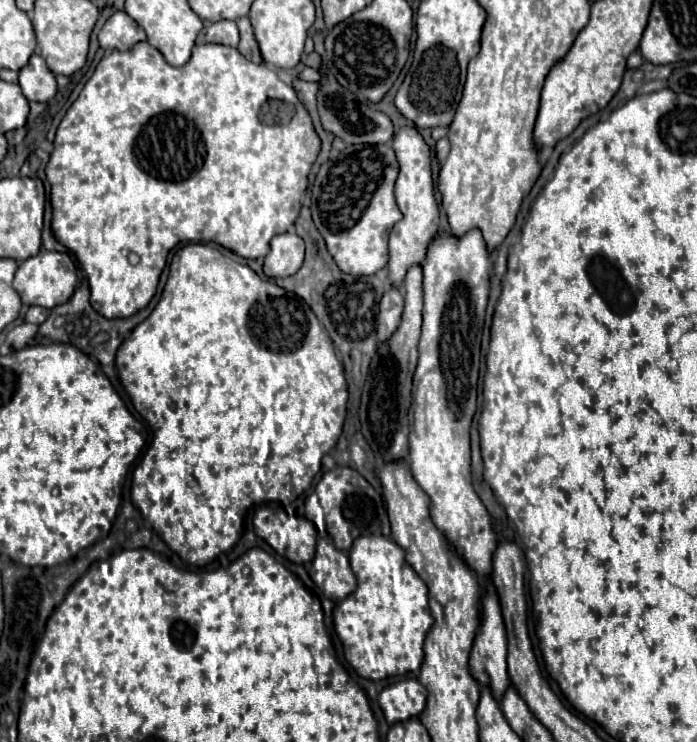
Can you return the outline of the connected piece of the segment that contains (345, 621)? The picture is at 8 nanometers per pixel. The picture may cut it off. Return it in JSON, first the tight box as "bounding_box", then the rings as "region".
{"bounding_box":[334,535,434,681],"region":[[[366,535],[356,539],[356,543],[350,549],[350,565],[358,579],[358,589],[334,609],[334,629],[344,645],[346,661],[354,667],[354,671],[360,677],[372,679],[372,681],[416,673],[424,659],[426,635],[434,625],[434,619],[428,607],[426,583],[404,561],[404,551],[394,541],[380,535]]]}

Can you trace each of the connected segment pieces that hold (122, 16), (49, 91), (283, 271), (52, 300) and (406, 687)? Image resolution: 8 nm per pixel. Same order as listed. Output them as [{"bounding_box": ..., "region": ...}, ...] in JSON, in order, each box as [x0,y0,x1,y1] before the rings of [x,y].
[{"bounding_box":[98,11,146,51],"region":[[[118,11],[104,23],[104,27],[98,33],[98,41],[102,49],[128,51],[132,45],[146,41],[146,33],[124,11]]]},{"bounding_box":[20,55,56,103],"region":[[[32,55],[20,71],[20,87],[28,101],[48,103],[56,95],[56,77],[40,55]]]},{"bounding_box":[264,233,304,277],"region":[[[282,233],[270,241],[270,253],[264,261],[268,277],[290,277],[304,263],[304,241],[296,233]]]},{"bounding_box":[14,249,78,309],"region":[[[42,249],[38,255],[20,263],[20,267],[14,275],[14,289],[20,295],[24,305],[40,305],[40,307],[52,309],[56,305],[64,305],[74,295],[76,281],[78,281],[76,267],[68,253]]]},{"bounding_box":[378,679,426,725],"region":[[[402,679],[398,683],[392,683],[386,687],[378,703],[384,711],[384,717],[390,725],[404,723],[412,717],[420,717],[420,713],[426,707],[426,689],[416,679]]]}]

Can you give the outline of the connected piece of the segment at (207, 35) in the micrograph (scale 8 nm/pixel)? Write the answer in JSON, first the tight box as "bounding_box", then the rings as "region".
{"bounding_box":[196,21,238,47],"region":[[[218,21],[202,29],[196,43],[222,43],[236,47],[238,45],[238,25],[236,21]]]}

